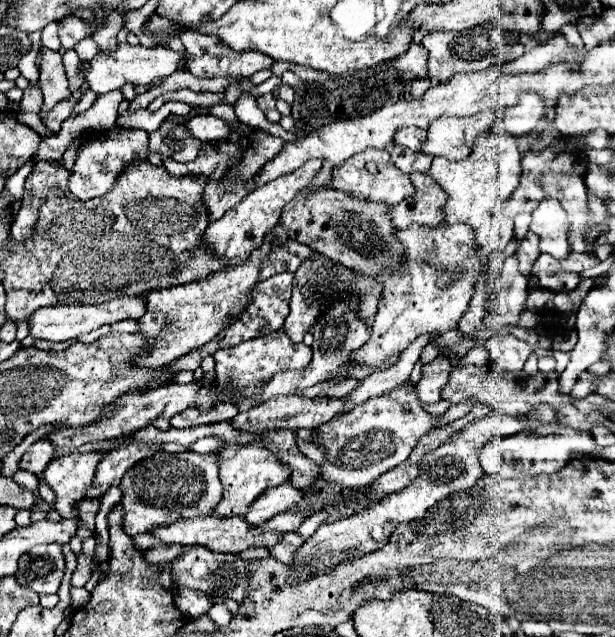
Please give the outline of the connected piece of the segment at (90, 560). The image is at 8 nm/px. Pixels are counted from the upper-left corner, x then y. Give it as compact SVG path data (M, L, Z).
M88 538L88 540L84 540L82 554L78 556L78 566L72 574L72 586L84 588L86 582L90 580L94 568L96 568L96 540Z

